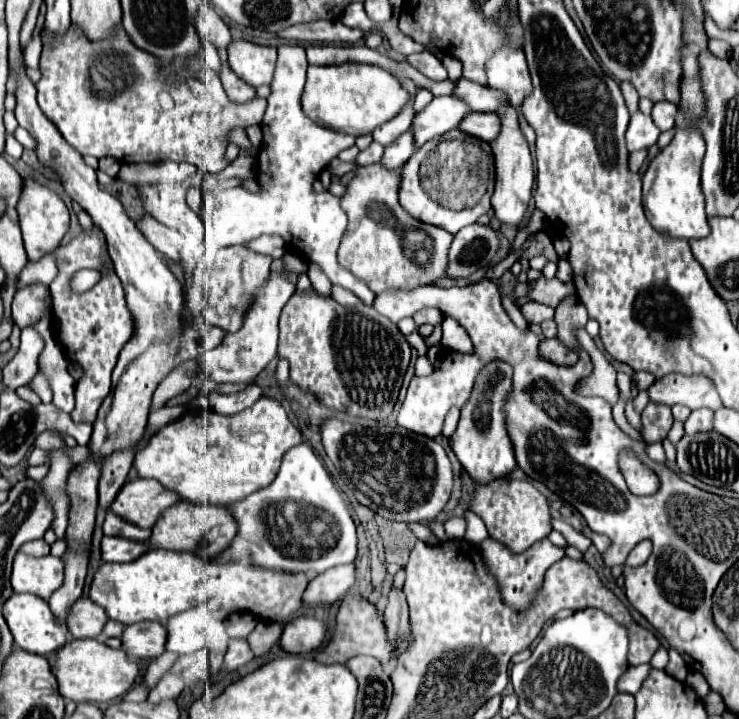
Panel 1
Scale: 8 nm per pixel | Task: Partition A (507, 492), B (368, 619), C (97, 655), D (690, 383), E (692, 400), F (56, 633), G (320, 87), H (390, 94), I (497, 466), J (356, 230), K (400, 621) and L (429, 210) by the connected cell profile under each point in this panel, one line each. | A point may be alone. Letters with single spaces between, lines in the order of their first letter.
A
B
C
D E
F
G H
I
J
K
L

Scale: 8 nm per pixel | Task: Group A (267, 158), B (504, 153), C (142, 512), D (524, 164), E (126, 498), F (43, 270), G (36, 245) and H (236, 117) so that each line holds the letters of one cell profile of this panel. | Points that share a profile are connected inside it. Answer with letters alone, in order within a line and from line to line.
A
B D
C E
F
G
H

